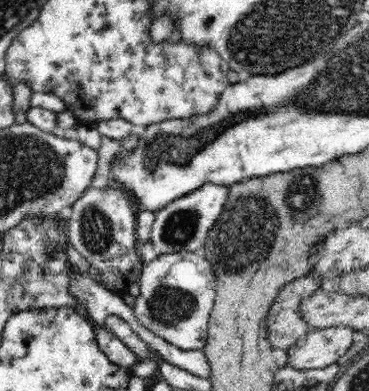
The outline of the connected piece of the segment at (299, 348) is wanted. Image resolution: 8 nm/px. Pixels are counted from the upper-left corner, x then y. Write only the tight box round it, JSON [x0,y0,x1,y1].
[287,326,353,371]

